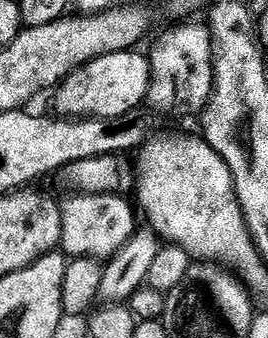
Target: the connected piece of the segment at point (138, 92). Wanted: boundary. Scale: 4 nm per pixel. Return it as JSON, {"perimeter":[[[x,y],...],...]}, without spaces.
{"perimeter":[[[137,49],[123,51],[111,51],[108,55],[98,55],[96,59],[90,59],[88,63],[72,70],[61,80],[56,88],[57,111],[61,117],[92,117],[95,119],[120,119],[128,116],[137,106],[146,100],[149,94],[149,81],[151,72],[149,60]]]}

